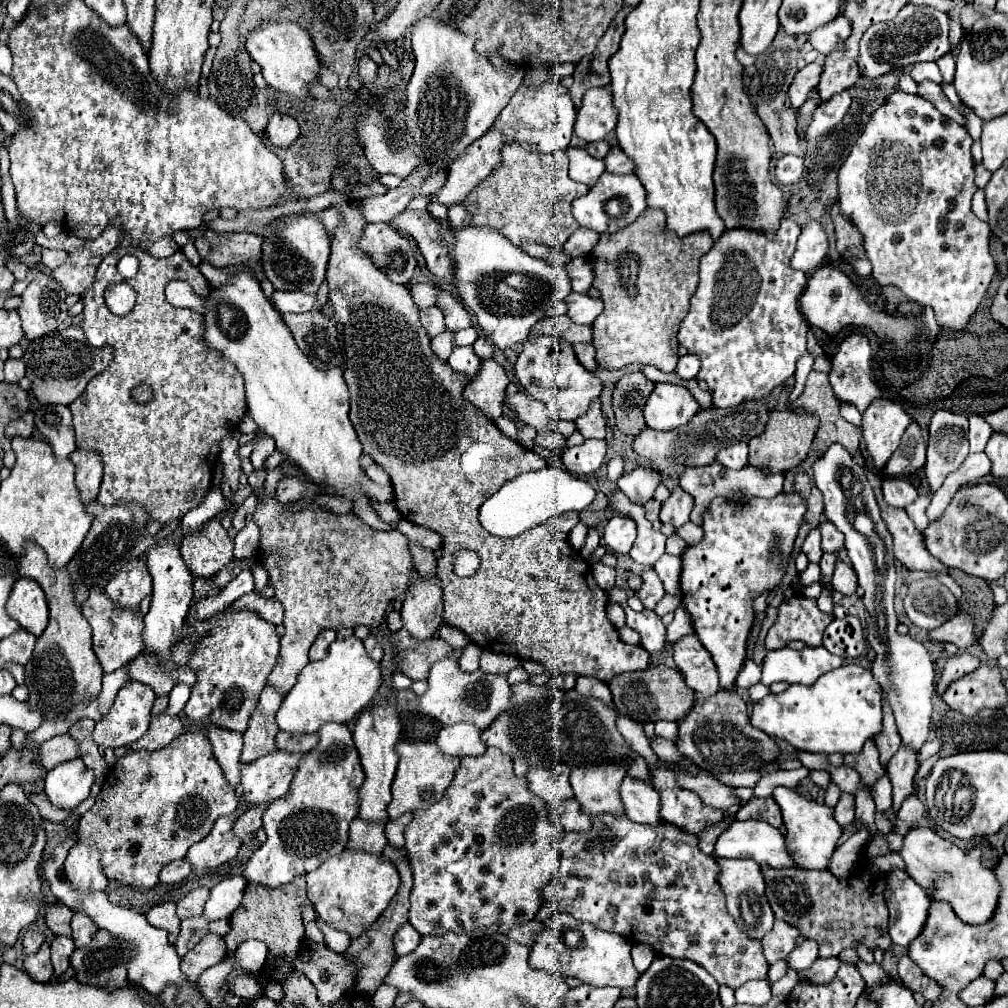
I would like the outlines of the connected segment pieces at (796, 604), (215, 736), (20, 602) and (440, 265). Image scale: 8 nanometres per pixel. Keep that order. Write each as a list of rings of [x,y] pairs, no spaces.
[[[791,596],[787,598],[781,608],[779,608],[779,618],[777,622],[771,626],[767,638],[765,638],[765,646],[769,650],[777,650],[777,648],[783,648],[787,642],[791,640],[801,640],[805,642],[807,646],[823,646],[823,630],[827,628],[827,624],[831,622],[833,618],[829,614],[823,614],[819,608],[817,608],[817,602],[811,600],[811,598],[805,598],[805,596]]]
[[[211,726],[207,730],[207,738],[213,746],[213,754],[219,762],[219,766],[225,772],[227,782],[235,788],[241,780],[241,762],[239,762],[239,754],[241,754],[241,748],[243,748],[241,734]]]
[[[19,578],[7,600],[7,612],[21,624],[21,628],[41,636],[49,618],[43,588],[33,578]]]
[[[409,210],[409,214],[405,212],[405,214],[395,216],[393,226],[417,240],[417,244],[427,260],[427,268],[435,276],[439,276],[445,282],[453,282],[453,280],[449,280],[449,276],[453,274],[453,260],[449,260],[449,248],[453,248],[453,228],[449,226],[449,222],[439,222],[427,210],[415,210],[415,212]]]

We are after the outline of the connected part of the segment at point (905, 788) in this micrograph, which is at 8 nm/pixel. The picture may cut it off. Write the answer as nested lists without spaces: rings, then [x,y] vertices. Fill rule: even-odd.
[[[899,748],[893,758],[889,760],[889,766],[887,766],[887,774],[891,778],[891,784],[893,784],[893,804],[891,808],[897,812],[903,804],[903,800],[911,794],[915,794],[915,774],[917,774],[917,758],[915,758],[915,752],[911,748]]]

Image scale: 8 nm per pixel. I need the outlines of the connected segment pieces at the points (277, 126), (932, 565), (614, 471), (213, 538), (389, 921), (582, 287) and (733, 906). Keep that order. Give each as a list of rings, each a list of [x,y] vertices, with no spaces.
[[[273,114],[269,118],[269,126],[265,128],[265,136],[269,138],[269,142],[281,148],[287,148],[289,144],[293,144],[299,138],[299,134],[301,130],[297,120],[287,114]]]
[[[867,472],[867,480],[875,492],[877,504],[881,508],[881,518],[887,524],[889,532],[893,534],[895,542],[895,558],[907,568],[907,570],[923,570],[923,572],[937,572],[937,574],[949,574],[949,568],[941,564],[935,556],[929,554],[925,548],[923,536],[917,532],[913,520],[909,520],[905,510],[897,510],[889,504],[885,504],[881,494],[881,478],[873,472]]]
[[[613,456],[613,458],[609,460],[609,464],[607,464],[607,476],[609,476],[609,480],[611,480],[611,482],[617,482],[617,476],[621,474],[621,470],[623,470],[623,460],[621,460],[621,456]]]
[[[221,516],[209,520],[201,530],[183,538],[179,548],[185,564],[195,576],[213,576],[233,558],[233,540],[221,526]]]
[[[397,862],[395,864],[401,876],[401,886],[397,890],[397,894],[393,896],[391,904],[385,908],[385,912],[377,918],[377,922],[363,932],[363,936],[359,936],[357,940],[351,940],[351,962],[357,964],[359,972],[357,972],[357,980],[355,980],[355,990],[373,996],[375,990],[381,986],[383,978],[387,976],[391,964],[393,964],[393,934],[397,932],[397,928],[401,928],[407,922],[407,914],[409,914],[409,894],[411,894],[411,884],[413,884],[413,876],[411,876],[411,868],[407,862]]]
[[[573,258],[567,264],[567,272],[571,276],[573,292],[587,294],[593,288],[593,264],[587,258]]]
[[[715,858],[719,864],[717,882],[727,896],[727,910],[735,918],[737,926],[743,932],[749,932],[751,938],[761,940],[761,936],[773,926],[773,910],[765,896],[765,880],[763,870],[755,860],[749,858]]]

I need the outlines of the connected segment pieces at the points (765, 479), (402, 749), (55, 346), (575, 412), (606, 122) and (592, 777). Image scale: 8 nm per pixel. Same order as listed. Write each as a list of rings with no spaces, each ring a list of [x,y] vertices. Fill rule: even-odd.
[[[711,462],[707,466],[685,468],[685,472],[679,476],[679,486],[695,498],[691,520],[695,524],[701,524],[703,512],[707,510],[707,506],[713,498],[717,498],[717,496],[727,496],[727,498],[735,498],[735,500],[749,500],[749,498],[757,498],[757,496],[773,498],[773,496],[777,496],[777,492],[783,490],[783,474],[767,474],[767,472],[751,468],[751,466],[745,466],[741,470],[731,470],[719,462]]]
[[[401,740],[395,746],[397,754],[399,754],[399,766],[395,772],[395,780],[391,784],[391,794],[393,800],[387,808],[389,818],[395,820],[405,812],[415,812],[421,808],[429,808],[433,802],[441,800],[445,788],[451,784],[455,770],[459,768],[459,760],[461,758],[453,758],[453,756],[445,756],[435,742],[409,742],[409,740]]]
[[[69,326],[29,342],[23,360],[27,366],[27,378],[31,380],[33,396],[41,404],[71,404],[77,396],[83,394],[89,378],[97,376],[109,366],[113,360],[113,348],[95,348],[85,340],[79,326]]]
[[[537,336],[525,340],[523,352],[515,364],[515,374],[521,386],[561,420],[577,420],[581,414],[585,414],[591,400],[601,394],[601,380],[579,364],[573,346],[567,340],[555,336]]]
[[[591,88],[583,96],[583,106],[577,112],[575,134],[583,142],[605,140],[617,126],[617,108],[613,106],[611,88]]]
[[[613,762],[581,768],[575,766],[571,770],[571,786],[583,814],[587,814],[589,818],[595,818],[599,814],[625,814],[625,806],[621,804],[619,796],[621,780],[627,776],[625,768],[627,766],[623,766],[623,762]]]

